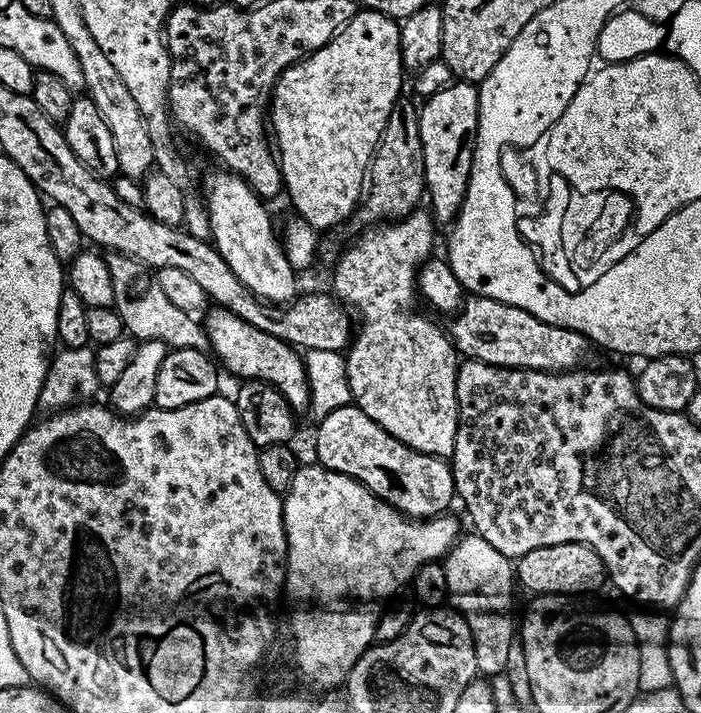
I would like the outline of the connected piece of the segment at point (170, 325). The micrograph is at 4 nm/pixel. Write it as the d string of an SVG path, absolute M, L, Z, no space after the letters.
M108 252L104 256L106 266L110 270L110 282L114 285L114 302L112 308L120 316L123 331L137 342L157 340L174 348L198 348L201 350L209 347L208 334L205 325L191 312L178 310L170 298L158 286L156 272L147 268L129 256L120 252Z

